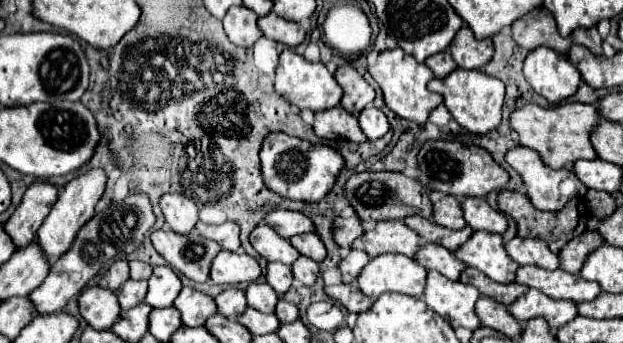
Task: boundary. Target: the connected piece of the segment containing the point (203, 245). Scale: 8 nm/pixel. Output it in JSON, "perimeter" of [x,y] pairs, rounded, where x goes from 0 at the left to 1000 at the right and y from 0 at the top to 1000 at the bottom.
{"perimeter":[[[274,668],[246,673],[242,703],[255,743],[262,743],[281,790],[310,819],[335,819],[339,761],[355,732],[355,714],[339,697],[329,697],[316,679],[287,685]]]}

